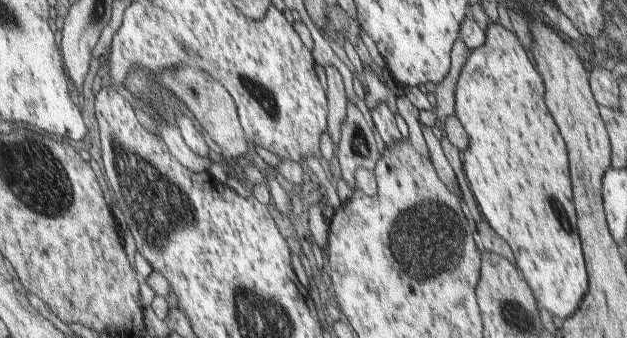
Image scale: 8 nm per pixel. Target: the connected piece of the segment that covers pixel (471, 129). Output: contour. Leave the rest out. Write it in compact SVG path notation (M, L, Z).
M491 23L482 44L467 55L454 88L453 116L461 123L468 138L467 148L460 154L462 172L481 218L509 245L516 260L515 266L533 290L541 308L563 320L571 317L587 292L587 275L575 230L566 146L543 104L543 82L539 74L517 38L509 29L503 28L503 24Z

